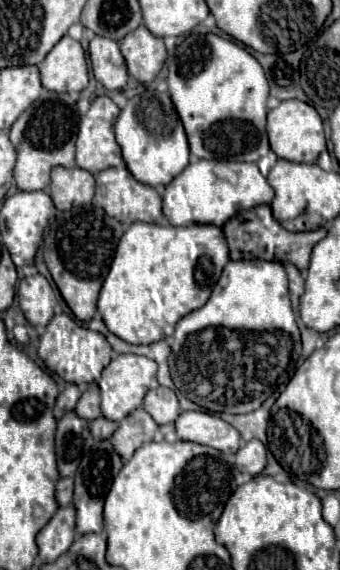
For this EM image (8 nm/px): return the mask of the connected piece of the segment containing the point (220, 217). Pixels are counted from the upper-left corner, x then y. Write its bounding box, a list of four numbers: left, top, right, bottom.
[164,159,274,227]

